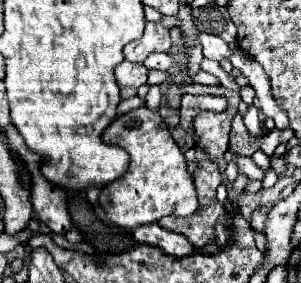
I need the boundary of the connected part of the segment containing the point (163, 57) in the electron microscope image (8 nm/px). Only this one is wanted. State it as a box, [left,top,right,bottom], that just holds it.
[144,52,178,70]

